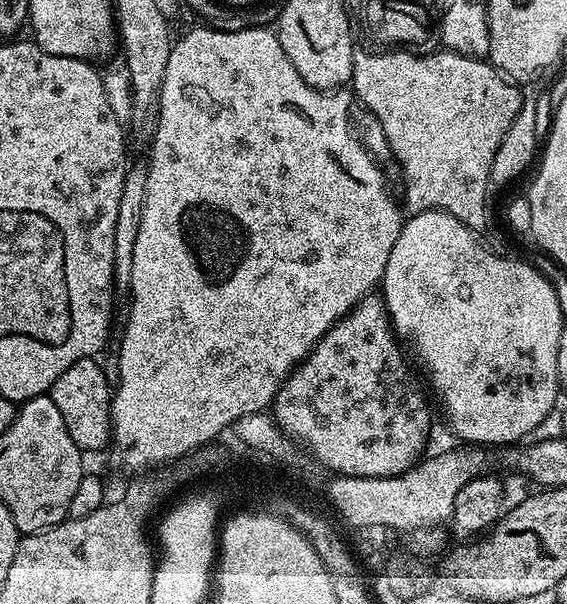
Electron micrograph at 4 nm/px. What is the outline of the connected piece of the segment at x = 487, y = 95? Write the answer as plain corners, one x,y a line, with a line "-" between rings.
363,48
356,49
353,56
353,72
349,83
354,97
363,101
363,106
379,121
379,126
383,129
383,134
387,137
387,142
391,145
391,150
395,153
395,158
399,161
399,166
403,169
403,174
407,177
407,187
403,190
402,205
407,205
406,213
408,215
420,214
426,210
444,210
446,214
453,215
461,224
465,224
471,229
472,234
483,236
487,230
487,188
490,183
490,166
493,164
493,158
501,146
502,138
509,131
509,126
513,124
522,106
523,91
514,81
508,80
500,74
490,61
481,58
470,58
453,53
446,48
436,49
430,54
413,54
409,50
388,50
382,52
371,52
375,54
366,54

